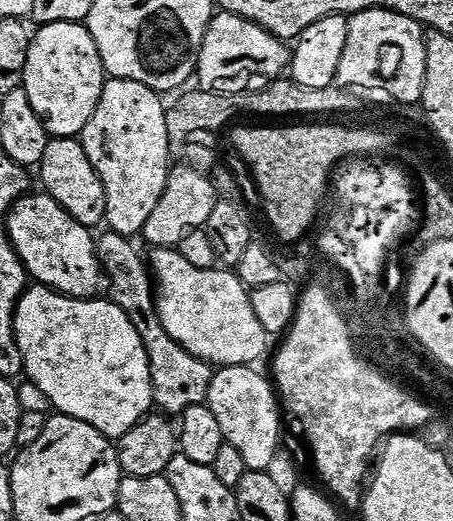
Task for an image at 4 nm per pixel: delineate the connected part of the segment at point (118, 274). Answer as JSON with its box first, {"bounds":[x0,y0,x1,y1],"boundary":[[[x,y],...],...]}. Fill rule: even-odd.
{"bounds":[96,232,214,416],"boundary":[[[106,232],[106,235],[103,238],[99,237],[96,242],[98,260],[102,264],[104,278],[108,283],[108,290],[110,286],[109,297],[132,320],[136,332],[140,332],[140,340],[144,344],[146,359],[150,365],[150,383],[154,389],[154,406],[167,415],[181,416],[188,408],[201,406],[205,403],[208,396],[208,388],[214,379],[214,370],[209,362],[201,362],[199,358],[192,356],[184,348],[180,348],[180,344],[168,334],[164,324],[160,324],[156,305],[156,290],[152,285],[152,274],[148,269],[147,259],[138,255],[138,250],[133,246],[134,244],[131,239],[126,238],[123,234]]]}

